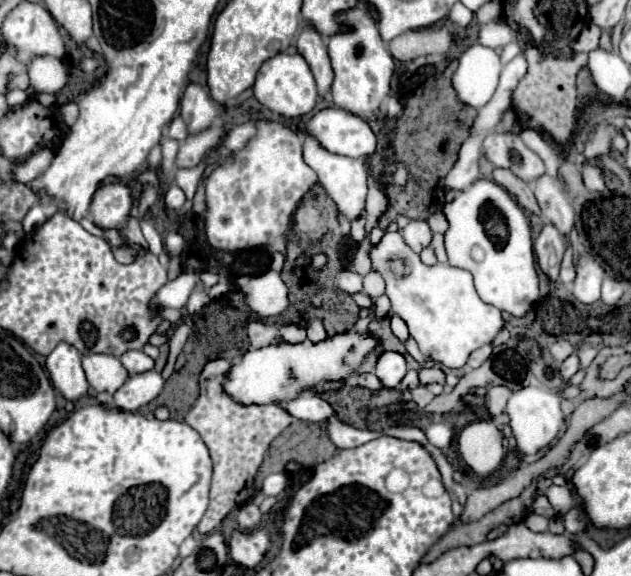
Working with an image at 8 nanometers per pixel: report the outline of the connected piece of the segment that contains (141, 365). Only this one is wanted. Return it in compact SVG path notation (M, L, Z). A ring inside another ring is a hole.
M129 351L129 353L125 353L121 357L121 363L129 371L129 375L133 375L133 373L145 373L145 371L155 367L155 361L149 355L145 355L143 351Z

